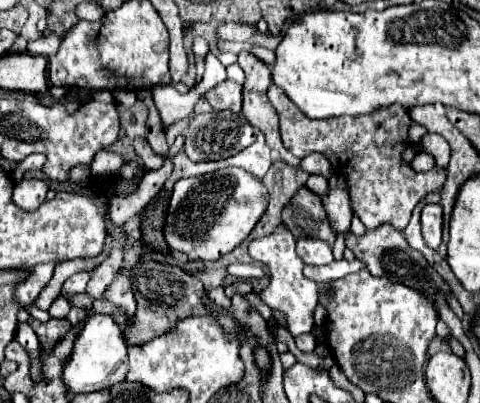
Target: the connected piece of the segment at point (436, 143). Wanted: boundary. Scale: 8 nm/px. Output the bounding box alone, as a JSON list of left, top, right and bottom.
[417,134,449,168]

